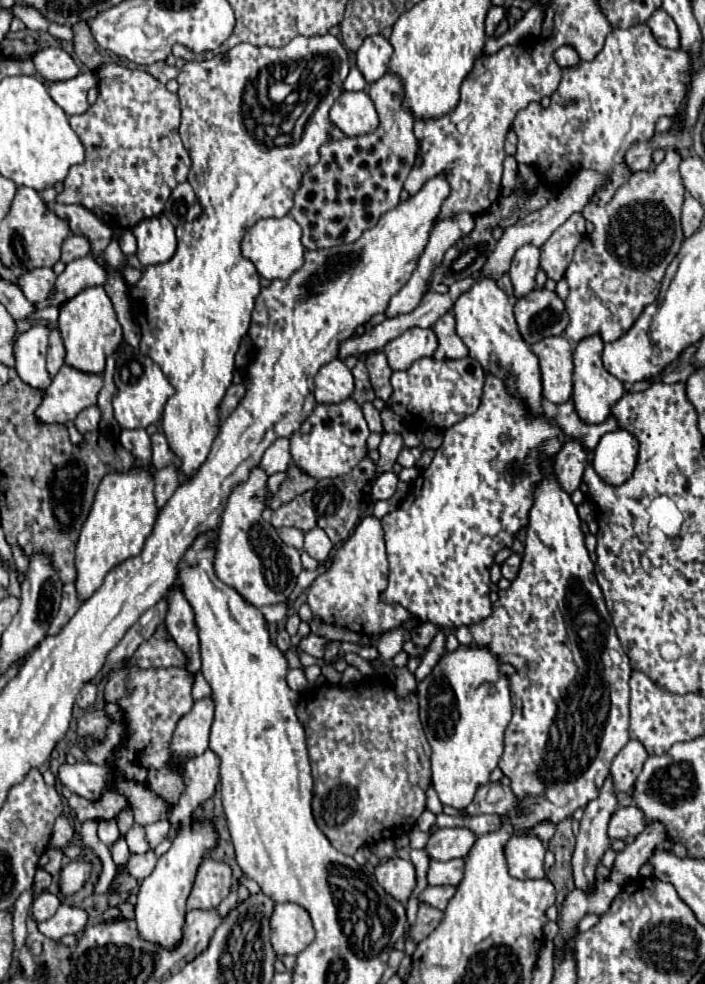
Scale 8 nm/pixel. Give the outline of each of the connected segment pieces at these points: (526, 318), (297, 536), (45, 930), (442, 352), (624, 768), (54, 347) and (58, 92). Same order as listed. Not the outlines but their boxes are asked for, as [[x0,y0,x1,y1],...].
[[514,290,568,344],[278,528,304,550],[38,904,88,940],[432,312,468,360],[610,740,648,792],[48,330,64,376],[50,70,98,116]]

